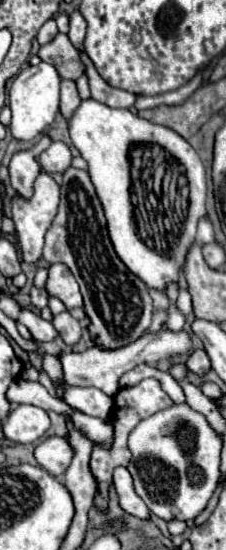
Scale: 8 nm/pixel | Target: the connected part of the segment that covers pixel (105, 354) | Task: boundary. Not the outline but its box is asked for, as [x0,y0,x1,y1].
[59,331,191,397]

